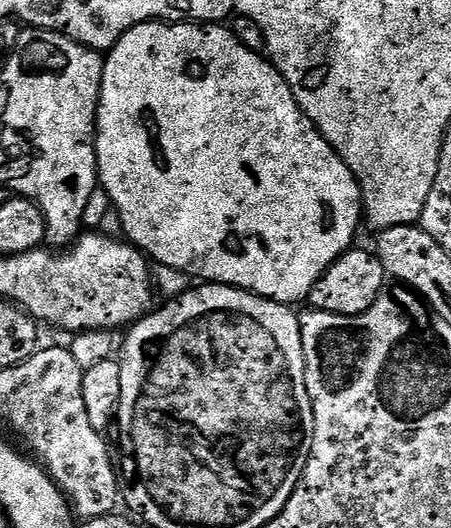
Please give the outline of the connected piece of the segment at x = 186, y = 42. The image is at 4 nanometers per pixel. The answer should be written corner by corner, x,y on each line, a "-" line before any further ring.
152,20
142,22
134,26
129,32
125,32
125,36
121,36
121,40
117,40
115,47
106,51
105,61
103,63
103,83
101,84
101,92
99,93
99,116
95,131
95,156
99,164
99,182
101,183
102,189
104,186
107,189
108,196
115,202
121,201
122,198
131,198
131,202
125,203
123,210
121,209
121,230
134,245
138,246
147,255
148,259
154,260
160,266
168,266
169,268
180,270
183,273
191,275
192,279
202,280
207,284
236,286
238,290
249,290
261,298
268,298
270,302
296,304
295,302
301,301
302,298
304,301
310,295
313,284
317,284
319,277
346,250
352,249
354,242
351,241
355,238
355,225
358,224
359,218
361,222
365,214
363,192
359,188
359,181
355,179
353,172
345,164
345,160
341,160
339,153
324,140
319,129
307,119
307,115
303,113
303,110
297,104
297,100
293,96
289,84
281,76
281,72
260,51
245,48
245,44
241,44
241,40
235,35
234,29
228,28
223,24
204,24
190,20
175,20
172,22
167,20

